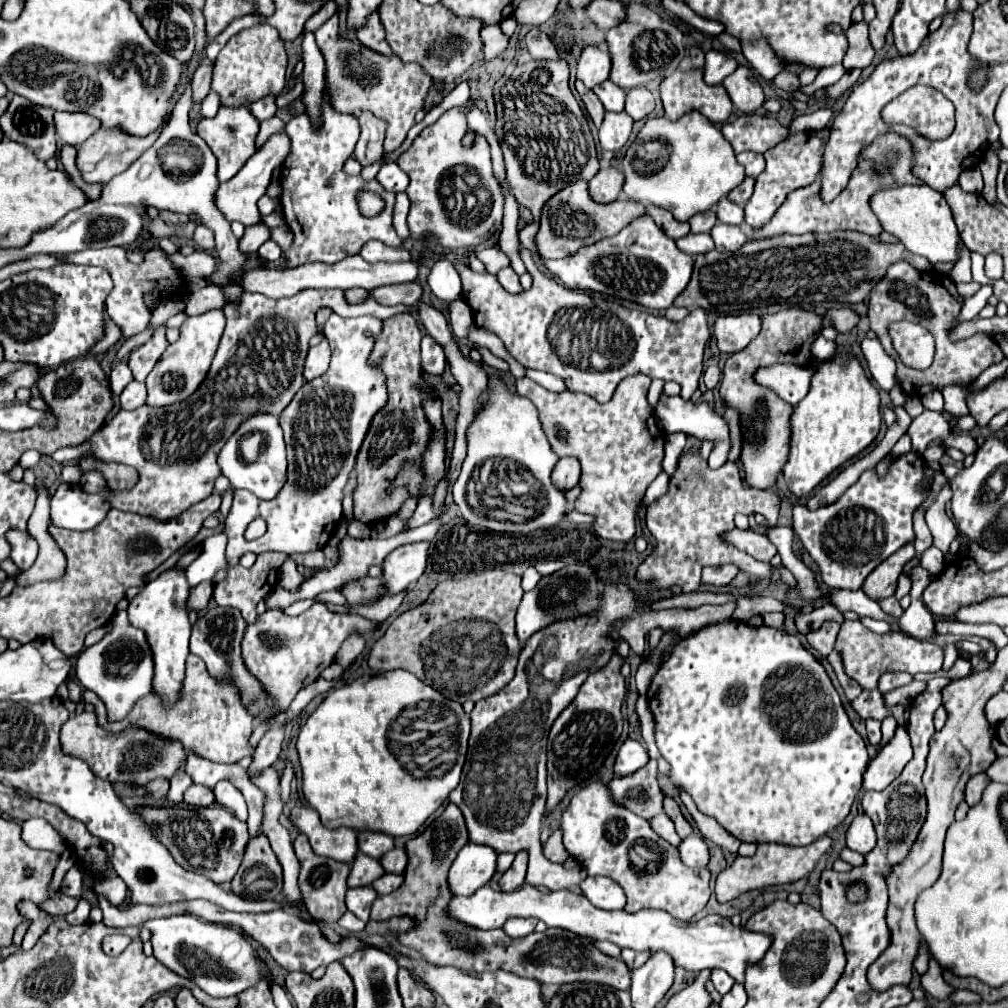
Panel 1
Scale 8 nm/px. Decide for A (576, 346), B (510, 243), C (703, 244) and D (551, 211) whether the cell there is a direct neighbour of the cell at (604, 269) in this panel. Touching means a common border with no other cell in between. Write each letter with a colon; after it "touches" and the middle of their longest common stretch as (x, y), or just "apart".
A: touches (583, 290)
B: apart
C: touches (682, 250)
D: touches (597, 241)

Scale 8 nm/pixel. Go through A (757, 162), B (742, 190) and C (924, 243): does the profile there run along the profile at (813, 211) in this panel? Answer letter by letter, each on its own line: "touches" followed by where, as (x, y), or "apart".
A: apart
B: apart
C: touches (886, 188)

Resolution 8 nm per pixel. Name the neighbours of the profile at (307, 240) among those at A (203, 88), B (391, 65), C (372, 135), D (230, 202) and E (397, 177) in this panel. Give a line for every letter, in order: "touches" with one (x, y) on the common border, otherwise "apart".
A: apart
B: touches (339, 111)
C: touches (360, 134)
D: touches (289, 146)
E: touches (384, 187)

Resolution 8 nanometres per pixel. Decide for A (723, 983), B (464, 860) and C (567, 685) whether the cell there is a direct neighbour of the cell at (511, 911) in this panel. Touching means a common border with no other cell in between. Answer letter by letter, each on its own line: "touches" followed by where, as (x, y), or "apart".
A: touches (724, 971)
B: touches (469, 895)
C: touches (559, 889)

